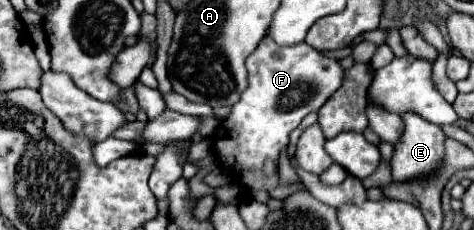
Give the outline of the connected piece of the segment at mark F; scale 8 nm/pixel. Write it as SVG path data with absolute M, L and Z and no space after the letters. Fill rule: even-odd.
M262 39L256 51L246 59L246 69L248 69L248 87L242 93L240 101L232 105L232 113L228 115L226 121L222 121L218 129L220 139L230 139L234 143L232 147L232 159L228 159L228 141L216 141L214 151L218 159L222 161L224 167L244 167L244 169L234 169L240 173L240 181L244 183L246 189L272 189L278 185L278 175L264 177L262 175L262 163L266 159L278 159L280 151L288 147L288 135L300 125L300 121L308 115L318 111L330 95L342 85L344 81L344 69L340 67L336 57L326 57L320 51L312 49L306 43L296 43L296 45L284 45L280 47L272 39Z

